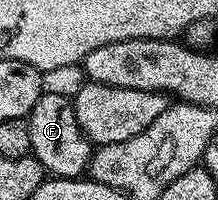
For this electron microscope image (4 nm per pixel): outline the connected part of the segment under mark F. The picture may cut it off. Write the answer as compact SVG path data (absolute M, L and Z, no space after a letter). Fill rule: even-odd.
M42 94L38 103L29 111L26 118L30 127L31 156L42 163L42 167L53 178L79 178L87 170L94 152L93 142L89 141L84 128L78 123L73 98L62 95Z

